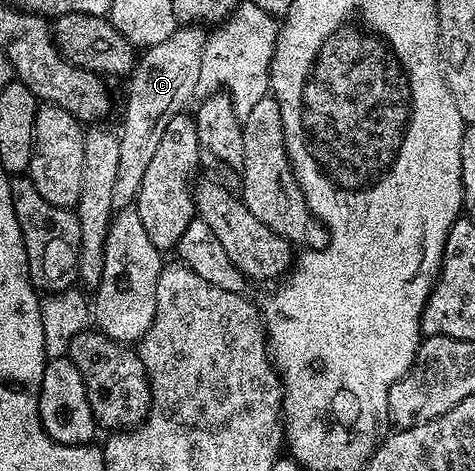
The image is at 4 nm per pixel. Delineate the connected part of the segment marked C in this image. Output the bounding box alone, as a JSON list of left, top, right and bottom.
[113,27,206,210]

